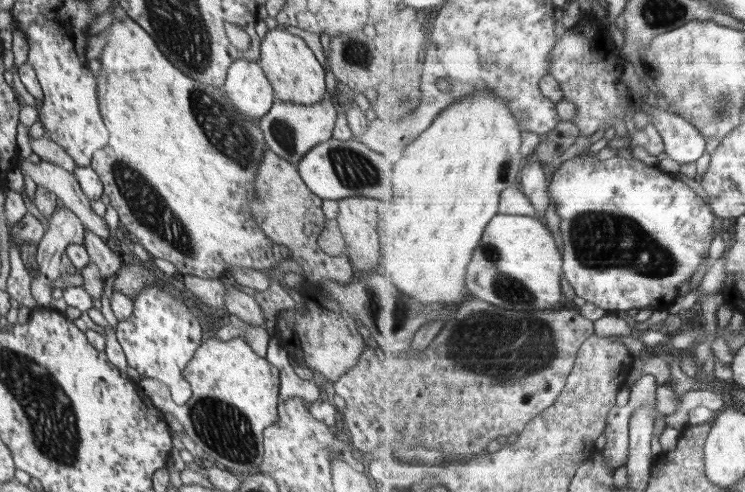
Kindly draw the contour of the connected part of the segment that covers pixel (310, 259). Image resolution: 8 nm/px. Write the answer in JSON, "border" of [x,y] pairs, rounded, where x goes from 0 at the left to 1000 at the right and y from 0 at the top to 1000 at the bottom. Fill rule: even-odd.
{"border":[[[358,303],[360,309],[354,313],[352,329],[348,333],[346,350],[342,362],[342,404],[333,423],[342,431],[342,449],[348,461],[354,467],[370,496],[385,500],[392,512],[392,526],[395,526],[409,549],[409,557],[415,563],[415,573],[431,573],[434,569],[444,569],[466,577],[474,573],[483,559],[471,541],[468,524],[464,524],[464,514],[454,520],[443,520],[424,494],[427,480],[436,463],[436,449],[439,443],[432,427],[432,407],[426,394],[421,394],[411,372],[405,366],[399,337],[389,333],[387,325],[376,321],[369,309]]]}

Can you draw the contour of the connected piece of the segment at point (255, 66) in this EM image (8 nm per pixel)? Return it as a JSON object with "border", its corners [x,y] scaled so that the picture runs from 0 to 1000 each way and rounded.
{"border":[[[315,122],[297,181],[314,220],[341,242],[354,236],[369,207],[369,183],[346,124]]]}

